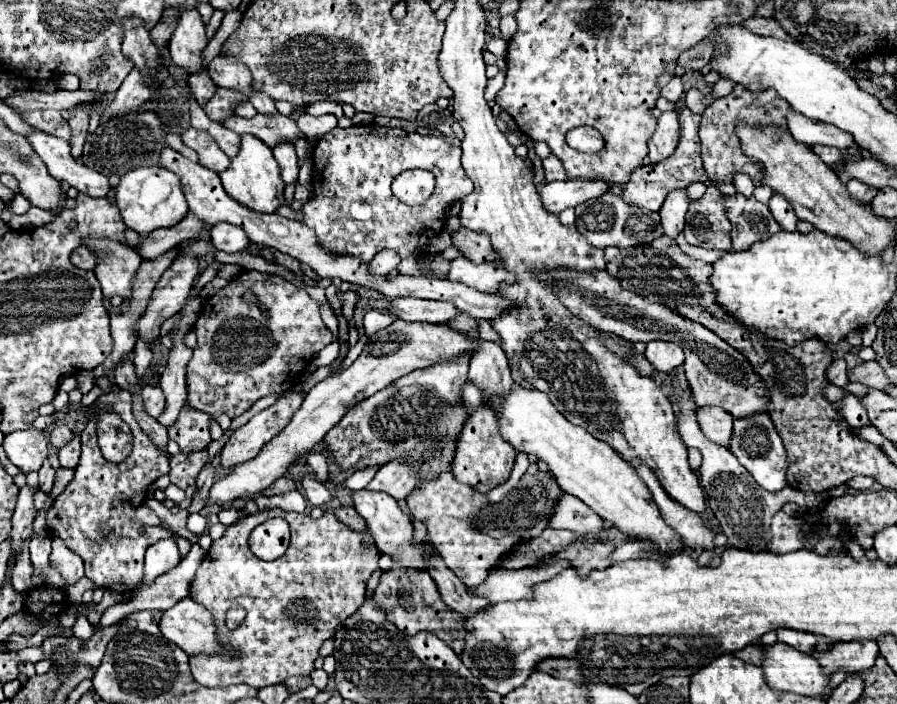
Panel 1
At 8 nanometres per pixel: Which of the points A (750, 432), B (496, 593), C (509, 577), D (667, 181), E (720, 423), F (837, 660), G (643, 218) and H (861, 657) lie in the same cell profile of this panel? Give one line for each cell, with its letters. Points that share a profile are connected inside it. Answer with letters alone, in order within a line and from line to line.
A
B C
D
E
F H
G

